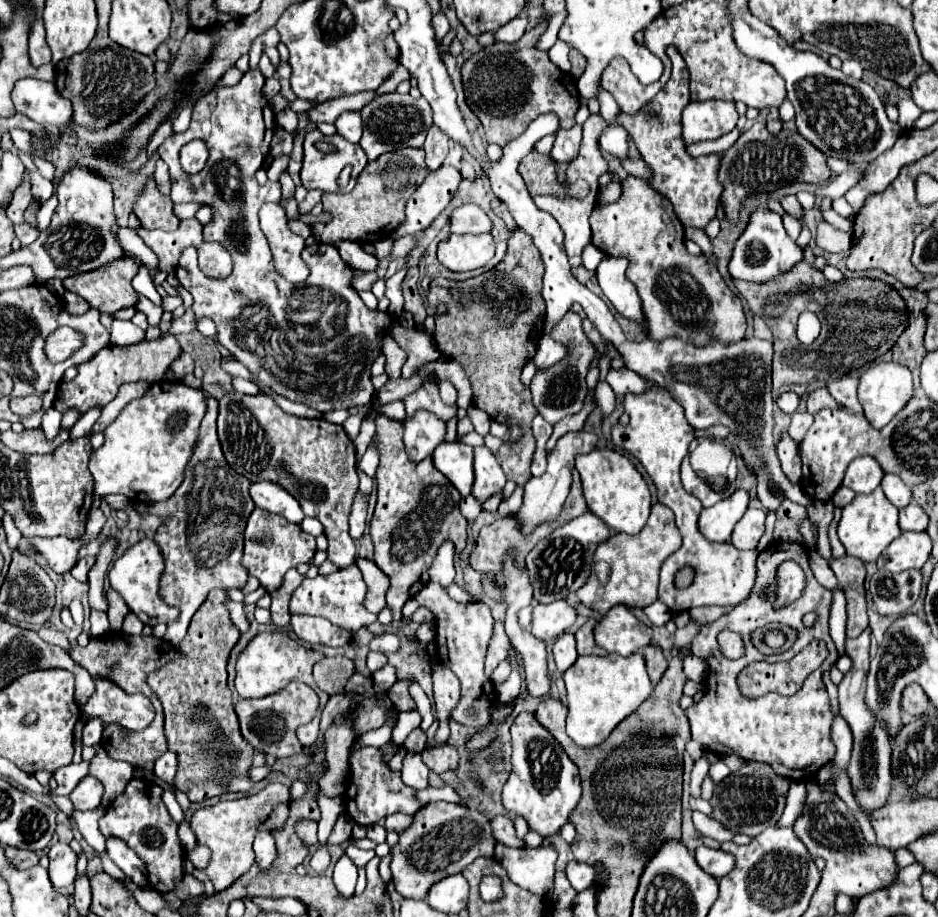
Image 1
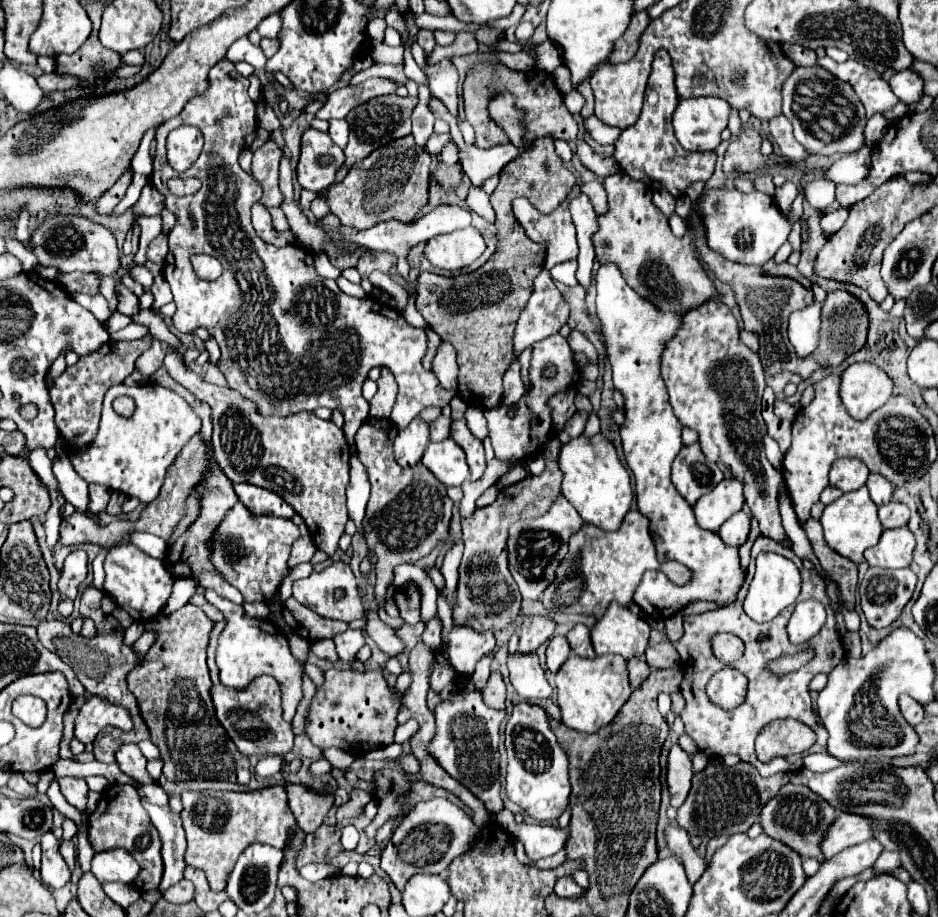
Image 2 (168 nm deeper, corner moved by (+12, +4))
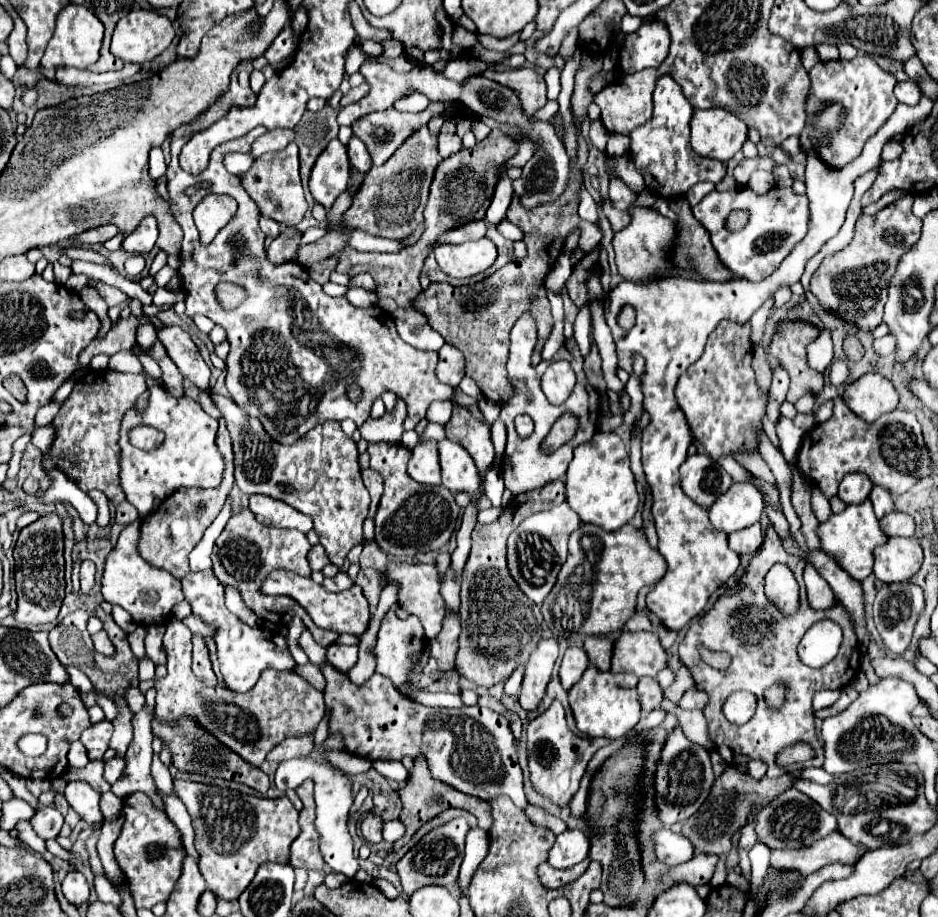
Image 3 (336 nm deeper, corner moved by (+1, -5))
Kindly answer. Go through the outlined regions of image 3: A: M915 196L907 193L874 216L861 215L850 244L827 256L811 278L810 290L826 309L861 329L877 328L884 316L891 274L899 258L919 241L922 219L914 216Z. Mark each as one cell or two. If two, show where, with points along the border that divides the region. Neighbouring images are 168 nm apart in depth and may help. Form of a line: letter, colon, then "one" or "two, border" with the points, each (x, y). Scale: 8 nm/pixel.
A: one

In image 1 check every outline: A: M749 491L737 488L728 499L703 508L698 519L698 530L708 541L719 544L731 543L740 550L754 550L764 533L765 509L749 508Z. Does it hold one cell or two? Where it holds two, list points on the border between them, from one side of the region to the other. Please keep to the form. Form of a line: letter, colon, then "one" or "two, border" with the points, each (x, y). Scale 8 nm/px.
A: two, border (748, 507), (733, 526), (730, 533), (730, 542)

